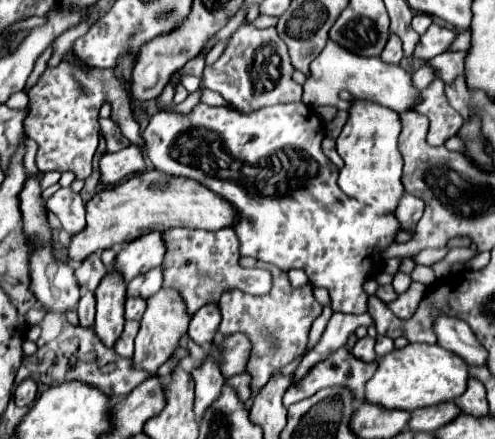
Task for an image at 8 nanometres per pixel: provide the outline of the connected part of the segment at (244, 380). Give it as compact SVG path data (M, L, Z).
M241 373L241 375L237 375L237 377L231 377L231 379L227 379L225 383L227 383L229 387L235 389L237 397L239 397L241 401L247 401L247 399L251 397L251 389L249 389L249 375L247 375L247 373Z

